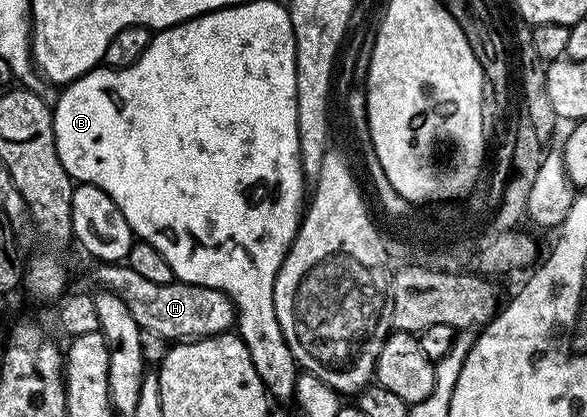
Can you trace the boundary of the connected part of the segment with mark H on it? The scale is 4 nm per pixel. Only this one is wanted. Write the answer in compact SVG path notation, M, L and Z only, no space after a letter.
M103 262L98 267L95 272L98 287L117 294L129 306L129 314L133 314L144 333L164 336L167 342L186 342L230 332L236 323L235 303L221 290L182 282L149 282L149 278L137 274L126 262Z

